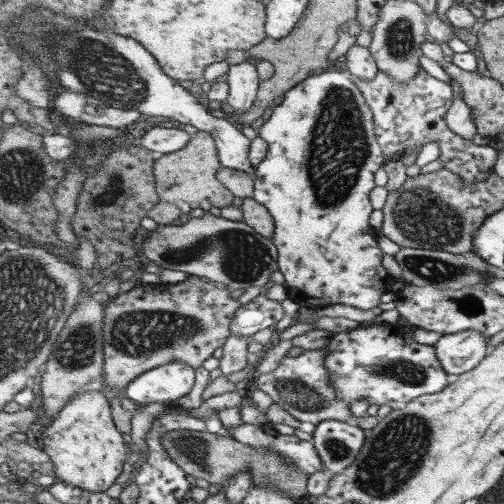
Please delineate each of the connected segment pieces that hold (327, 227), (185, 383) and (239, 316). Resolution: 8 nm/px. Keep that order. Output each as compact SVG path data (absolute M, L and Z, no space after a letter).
M324 70L319 74L309 75L287 92L280 105L274 106L271 116L257 132L258 136L262 136L269 143L269 150L261 164L256 166L257 174L254 177L255 190L252 198L265 206L275 220L276 231L273 242L279 250L279 271L285 275L290 298L294 299L300 307L316 308L325 304L347 304L359 310L367 310L377 306L380 303L380 296L390 292L390 284L393 280L381 265L382 252L377 246L375 236L377 231L367 221L370 212L373 211L368 200L369 192L376 186L373 181L373 172L382 166L383 155L375 140L371 111L361 91L357 89L357 85L351 82L351 78L343 71Z
M173 361L143 373L127 384L123 396L137 406L161 402L173 404L195 384L195 367L185 361Z
M262 292L246 304L241 304L233 316L231 335L252 337L253 334L277 324L285 318L281 301L271 299L267 292Z

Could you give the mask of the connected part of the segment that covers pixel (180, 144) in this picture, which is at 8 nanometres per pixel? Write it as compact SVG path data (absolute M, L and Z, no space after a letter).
M161 125L149 129L144 134L141 146L157 156L181 150L189 144L191 139L191 134L187 134L181 125Z

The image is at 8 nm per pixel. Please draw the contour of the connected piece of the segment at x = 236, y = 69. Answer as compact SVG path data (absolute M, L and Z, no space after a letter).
M249 59L241 64L229 66L227 82L230 86L228 104L237 114L249 112L253 108L260 89L260 76L256 61Z

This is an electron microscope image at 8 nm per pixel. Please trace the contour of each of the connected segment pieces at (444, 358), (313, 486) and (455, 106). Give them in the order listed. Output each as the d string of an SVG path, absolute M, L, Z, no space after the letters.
M477 330L443 334L433 345L435 358L441 362L443 372L452 379L473 368L489 352L487 339Z
M328 419L315 425L312 444L322 472L307 477L306 492L313 497L325 493L331 477L339 475L353 464L365 438L364 430L345 422Z
M449 77L448 81L451 84L452 100L451 106L444 114L445 124L453 134L461 136L463 140L471 140L471 137L475 136L476 130L473 120L469 117L470 109L463 102L463 90L461 90L461 86L453 78Z

